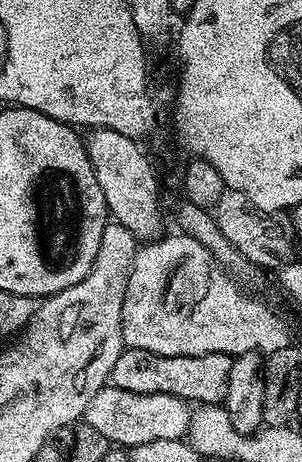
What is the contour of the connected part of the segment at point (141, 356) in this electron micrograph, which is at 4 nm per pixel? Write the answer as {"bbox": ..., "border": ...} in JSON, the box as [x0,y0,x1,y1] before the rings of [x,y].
{"bbox":[111,348,233,406],"border":[[[126,348],[112,369],[111,385],[139,394],[173,394],[189,404],[215,406],[223,403],[230,384],[233,355],[210,352],[206,356],[158,356],[142,348]]]}

